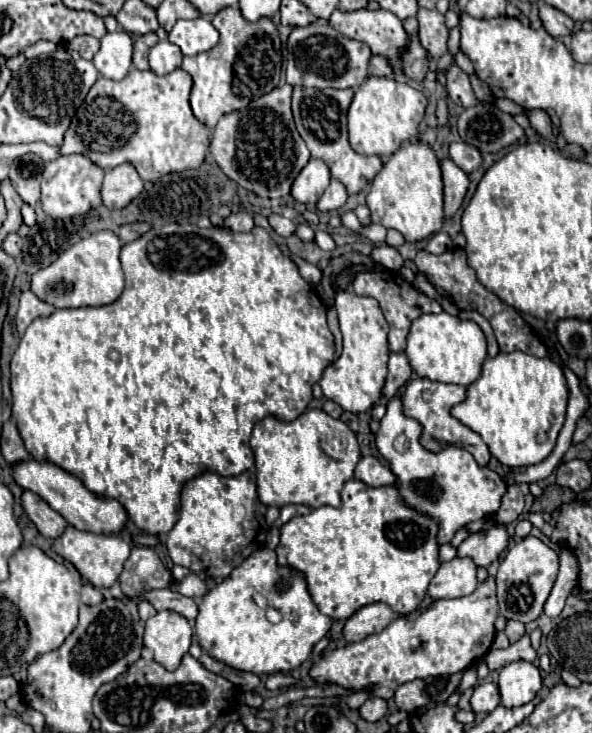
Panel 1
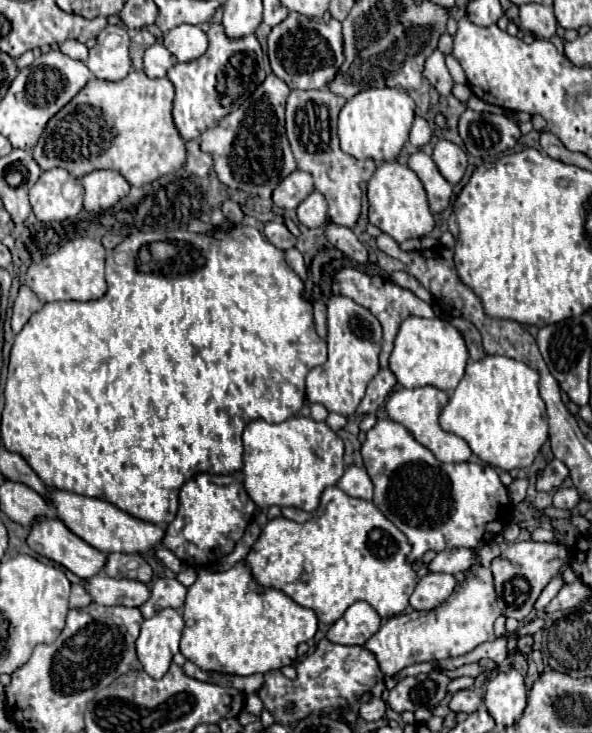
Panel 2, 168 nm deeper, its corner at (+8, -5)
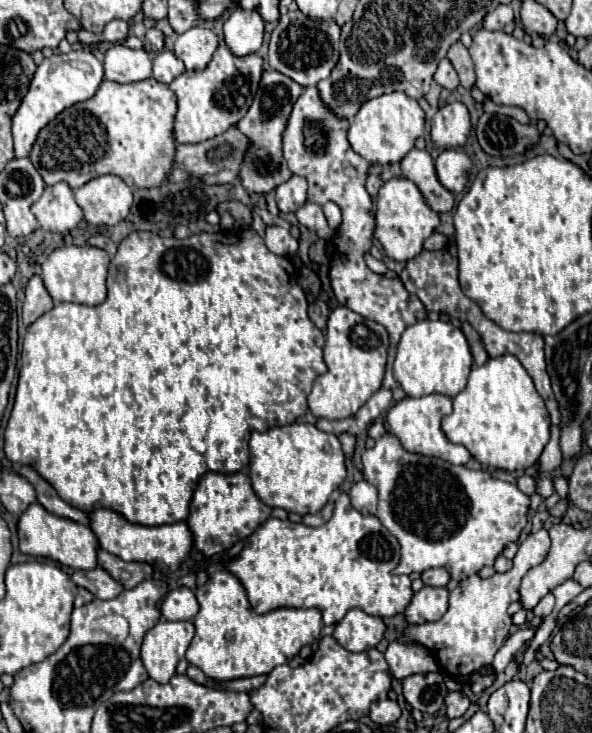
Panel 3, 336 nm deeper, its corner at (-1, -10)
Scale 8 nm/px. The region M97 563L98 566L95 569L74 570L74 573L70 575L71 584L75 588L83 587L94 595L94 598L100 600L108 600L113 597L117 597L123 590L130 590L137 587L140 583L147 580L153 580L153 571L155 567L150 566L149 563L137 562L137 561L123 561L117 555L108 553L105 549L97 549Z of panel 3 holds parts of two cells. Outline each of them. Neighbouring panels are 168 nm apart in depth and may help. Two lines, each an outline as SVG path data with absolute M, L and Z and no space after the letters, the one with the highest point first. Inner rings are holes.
M102 548L97 549L96 557L98 566L103 567L112 579L120 583L123 590L130 590L143 581L153 580L155 567L150 566L149 563L123 561L117 555L112 555Z
M96 566L95 569L74 570L70 575L71 584L75 588L83 587L94 595L94 598L108 600L117 597L123 591L116 580L104 570L103 567Z

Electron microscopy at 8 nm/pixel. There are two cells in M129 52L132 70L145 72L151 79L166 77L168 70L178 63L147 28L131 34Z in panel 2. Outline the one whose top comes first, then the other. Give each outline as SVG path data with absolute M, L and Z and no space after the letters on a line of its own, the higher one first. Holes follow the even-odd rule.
M143 28L131 34L129 52L132 62L132 70L142 71L144 66L144 52L147 48L153 46L156 41L155 36L147 28Z
M156 41L144 52L142 72L151 79L166 77L168 70L176 63L177 58L165 48L164 43Z

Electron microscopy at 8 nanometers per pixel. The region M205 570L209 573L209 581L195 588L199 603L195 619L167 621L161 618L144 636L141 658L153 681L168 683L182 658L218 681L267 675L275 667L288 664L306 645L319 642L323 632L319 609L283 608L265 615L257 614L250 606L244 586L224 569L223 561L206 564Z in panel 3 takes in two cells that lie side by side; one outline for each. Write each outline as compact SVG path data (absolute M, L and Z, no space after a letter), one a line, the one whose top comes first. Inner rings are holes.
M223 561L205 565L209 581L195 588L199 611L193 619L195 635L185 654L190 665L196 665L210 679L228 681L256 675L267 675L279 665L288 664L300 649L320 640L323 632L323 619L319 609L283 608L265 615L257 614L250 606L246 591L240 580L226 571Z
M161 618L144 636L141 646L142 663L149 678L166 684L176 674L178 662L195 635L193 621L167 621Z

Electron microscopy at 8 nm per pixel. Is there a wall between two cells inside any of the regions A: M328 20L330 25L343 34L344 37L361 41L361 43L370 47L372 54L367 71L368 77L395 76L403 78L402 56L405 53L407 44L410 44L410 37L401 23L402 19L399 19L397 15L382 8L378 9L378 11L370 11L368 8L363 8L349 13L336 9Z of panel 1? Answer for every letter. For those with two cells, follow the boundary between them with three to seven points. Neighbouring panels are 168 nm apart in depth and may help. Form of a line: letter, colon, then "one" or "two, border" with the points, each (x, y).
A: two, border (372, 54), (381, 55), (390, 65), (395, 75)

